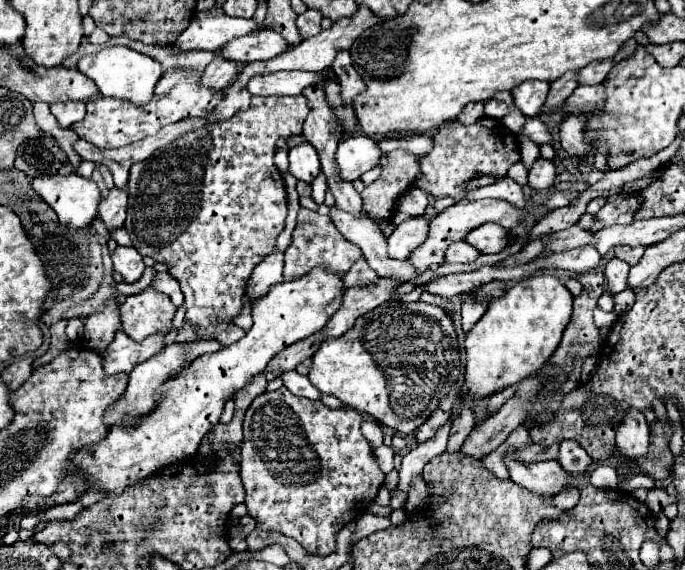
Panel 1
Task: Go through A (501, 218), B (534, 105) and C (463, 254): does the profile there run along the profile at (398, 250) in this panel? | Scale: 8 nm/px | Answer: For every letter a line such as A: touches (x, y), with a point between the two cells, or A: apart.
A: touches (423, 241)
B: apart
C: apart

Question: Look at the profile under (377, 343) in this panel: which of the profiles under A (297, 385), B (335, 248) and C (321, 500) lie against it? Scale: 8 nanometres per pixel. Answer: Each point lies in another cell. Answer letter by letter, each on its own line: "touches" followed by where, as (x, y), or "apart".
A: touches (313, 385)
B: apart
C: touches (355, 409)

